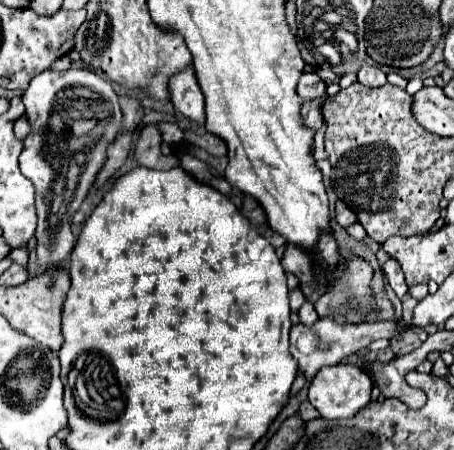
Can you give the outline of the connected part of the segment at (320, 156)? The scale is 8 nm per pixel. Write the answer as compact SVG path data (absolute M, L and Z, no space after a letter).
M323 117L323 126L318 129L314 136L315 152L314 158L316 161L328 159L328 154L324 148L324 132L326 131L326 119Z

